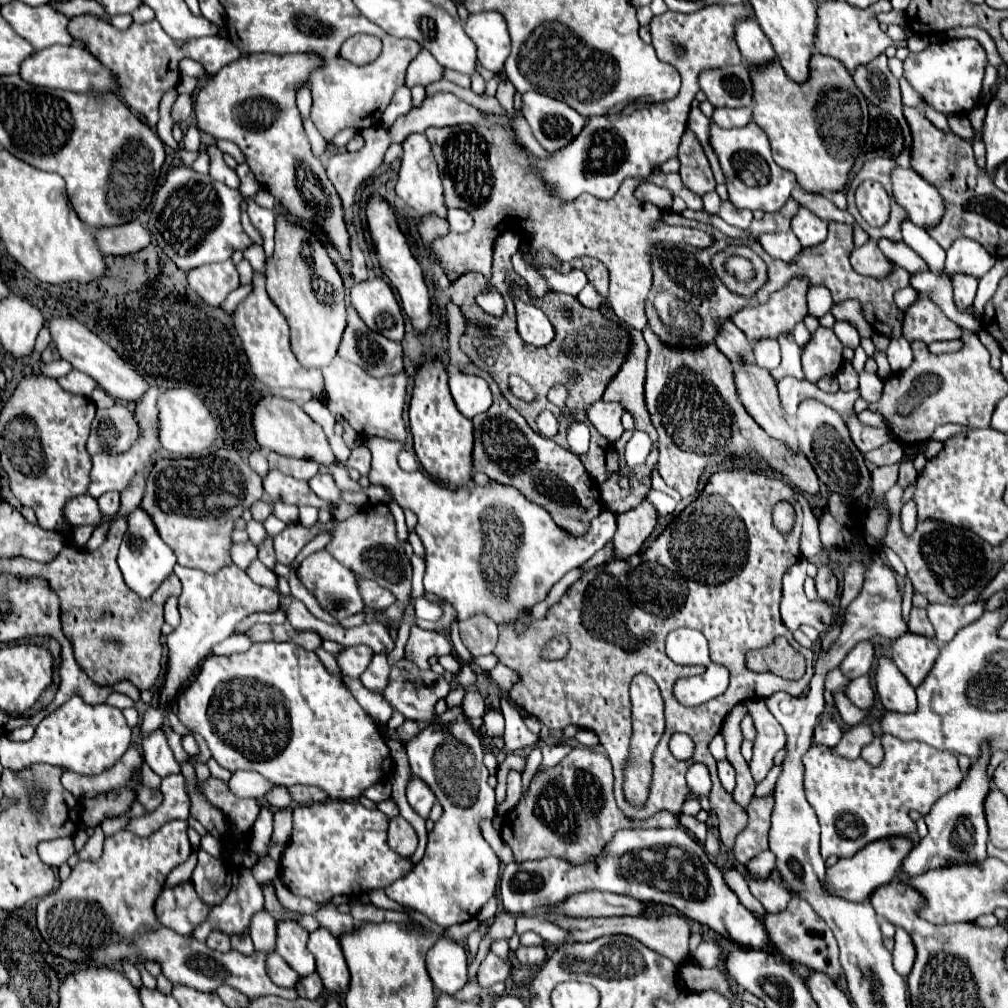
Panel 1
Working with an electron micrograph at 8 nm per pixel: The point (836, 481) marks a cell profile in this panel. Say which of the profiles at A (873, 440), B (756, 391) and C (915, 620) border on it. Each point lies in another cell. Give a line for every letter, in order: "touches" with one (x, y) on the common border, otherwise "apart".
A: touches (852, 439)
B: touches (795, 435)
C: apart

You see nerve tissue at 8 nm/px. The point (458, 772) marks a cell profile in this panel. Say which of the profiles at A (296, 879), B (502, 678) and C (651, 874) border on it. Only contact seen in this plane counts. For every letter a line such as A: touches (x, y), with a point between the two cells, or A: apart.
A: touches (398, 878)
B: apart
C: touches (497, 881)

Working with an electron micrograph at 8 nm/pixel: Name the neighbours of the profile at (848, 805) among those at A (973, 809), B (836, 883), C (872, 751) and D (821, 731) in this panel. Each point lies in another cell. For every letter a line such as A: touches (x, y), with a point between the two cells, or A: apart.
A: touches (943, 795)
B: touches (879, 839)
C: touches (882, 758)
D: touches (822, 744)

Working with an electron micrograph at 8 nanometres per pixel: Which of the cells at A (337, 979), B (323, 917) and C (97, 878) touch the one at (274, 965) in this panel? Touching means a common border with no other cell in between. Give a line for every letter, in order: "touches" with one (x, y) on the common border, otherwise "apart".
A: apart
B: apart
C: touches (271, 979)

